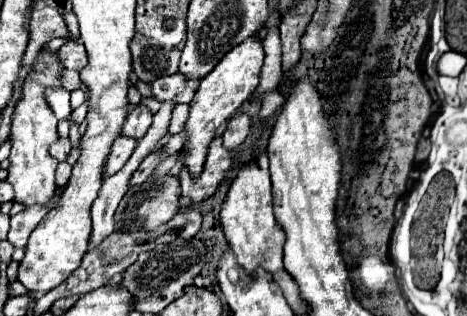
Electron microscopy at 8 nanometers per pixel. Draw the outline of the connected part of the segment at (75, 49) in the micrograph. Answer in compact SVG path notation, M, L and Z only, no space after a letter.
M67 41L59 50L59 58L66 69L82 70L88 63L84 46L75 41Z

